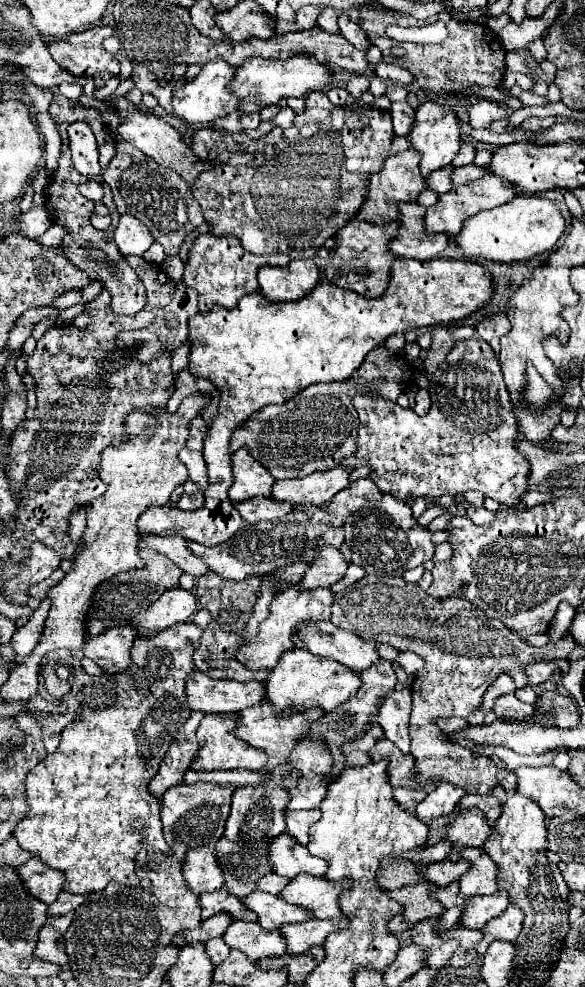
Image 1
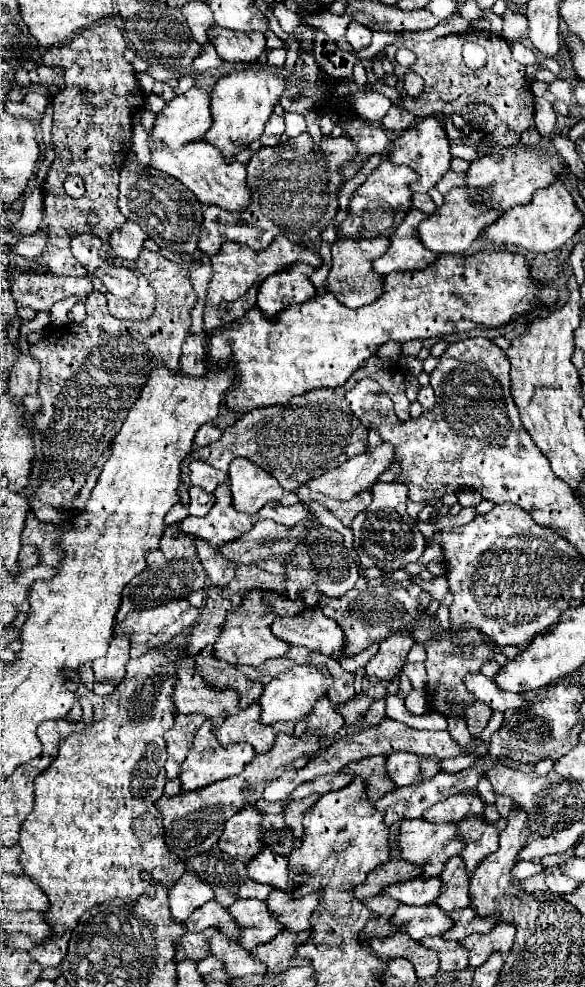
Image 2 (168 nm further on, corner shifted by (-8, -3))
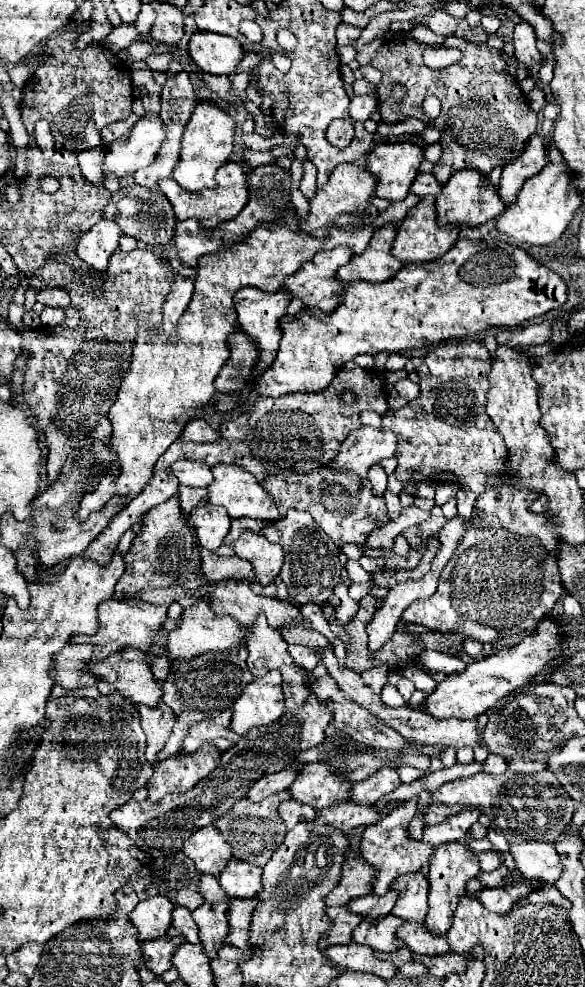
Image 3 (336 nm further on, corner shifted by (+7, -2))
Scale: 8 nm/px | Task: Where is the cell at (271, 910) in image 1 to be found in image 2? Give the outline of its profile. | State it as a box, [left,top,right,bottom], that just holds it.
[229,900,281,950]

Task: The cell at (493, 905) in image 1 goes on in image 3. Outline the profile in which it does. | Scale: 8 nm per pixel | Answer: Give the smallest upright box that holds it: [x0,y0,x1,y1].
[396,923,448,955]

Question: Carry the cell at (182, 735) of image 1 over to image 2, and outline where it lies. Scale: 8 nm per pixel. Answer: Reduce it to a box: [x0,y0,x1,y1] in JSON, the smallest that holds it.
[165,714,207,780]

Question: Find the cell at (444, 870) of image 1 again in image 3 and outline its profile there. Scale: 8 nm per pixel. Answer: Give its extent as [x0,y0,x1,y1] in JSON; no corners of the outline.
[346,891,396,917]

